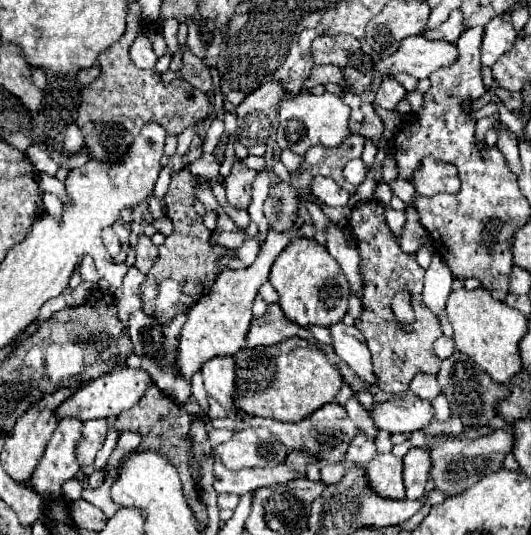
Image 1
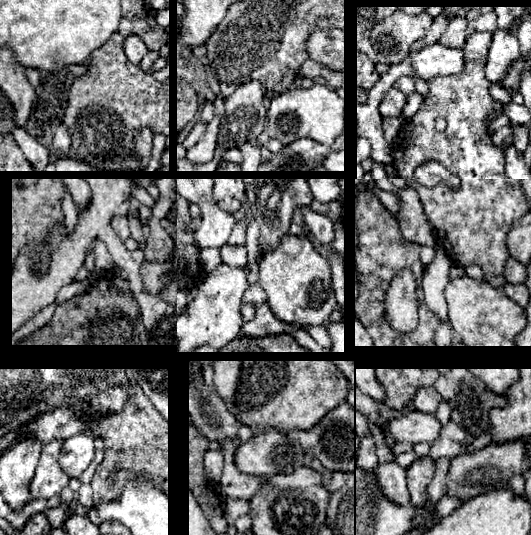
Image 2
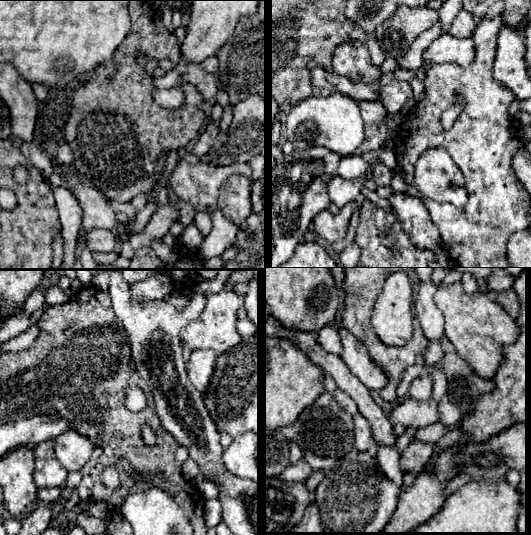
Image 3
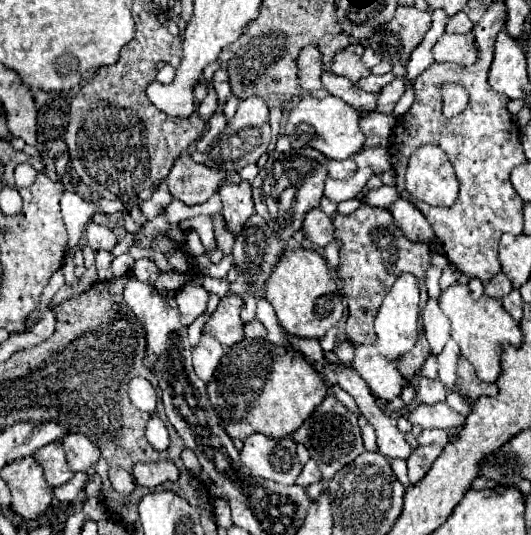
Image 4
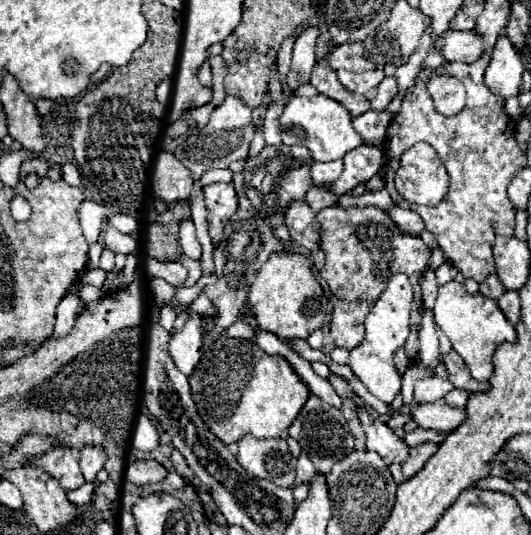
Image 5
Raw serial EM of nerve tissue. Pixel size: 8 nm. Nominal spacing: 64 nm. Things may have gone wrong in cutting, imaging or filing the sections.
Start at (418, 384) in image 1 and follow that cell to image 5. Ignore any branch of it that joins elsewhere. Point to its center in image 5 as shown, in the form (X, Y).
(427, 392)

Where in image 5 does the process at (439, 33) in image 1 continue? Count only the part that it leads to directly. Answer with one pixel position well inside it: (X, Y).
(461, 23)

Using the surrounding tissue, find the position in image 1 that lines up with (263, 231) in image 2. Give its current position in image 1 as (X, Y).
(273, 236)

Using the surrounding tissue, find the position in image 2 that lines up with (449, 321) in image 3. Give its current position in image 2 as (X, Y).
(455, 314)

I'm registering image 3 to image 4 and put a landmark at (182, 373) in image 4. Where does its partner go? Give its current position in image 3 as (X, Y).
(173, 376)

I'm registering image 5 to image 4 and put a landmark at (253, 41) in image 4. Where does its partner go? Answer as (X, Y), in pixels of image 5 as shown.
(238, 38)

